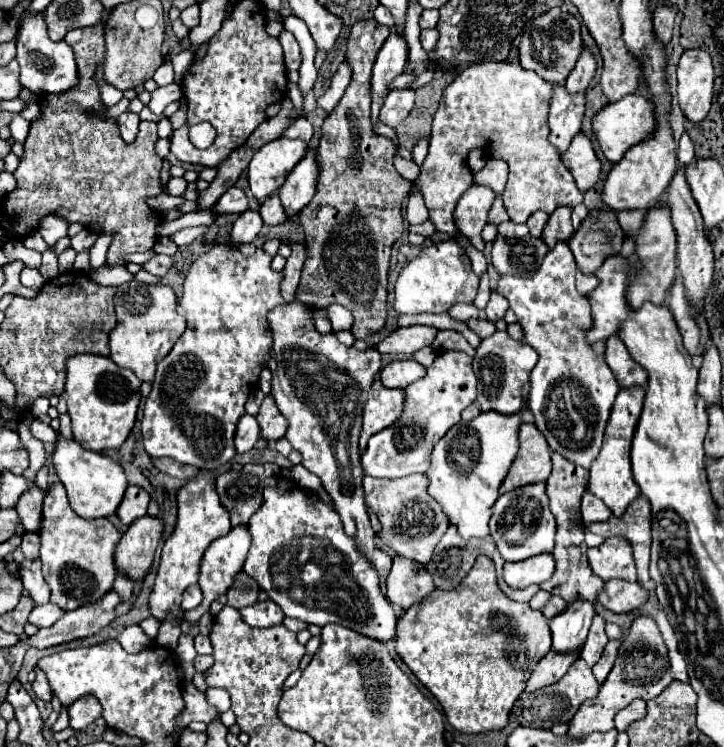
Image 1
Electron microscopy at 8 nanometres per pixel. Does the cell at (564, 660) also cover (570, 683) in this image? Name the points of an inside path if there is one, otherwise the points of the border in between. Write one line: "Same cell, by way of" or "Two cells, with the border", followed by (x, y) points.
Two cells, with the border (525, 691), (531, 693), (555, 684), (555, 682), (563, 678), (567, 670), (573, 665), (573, 662), (580, 657)

